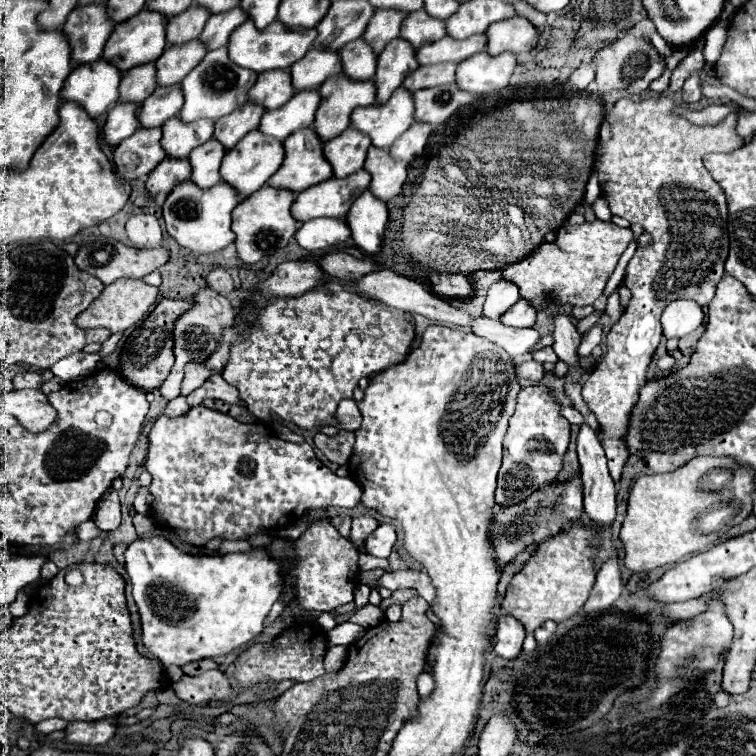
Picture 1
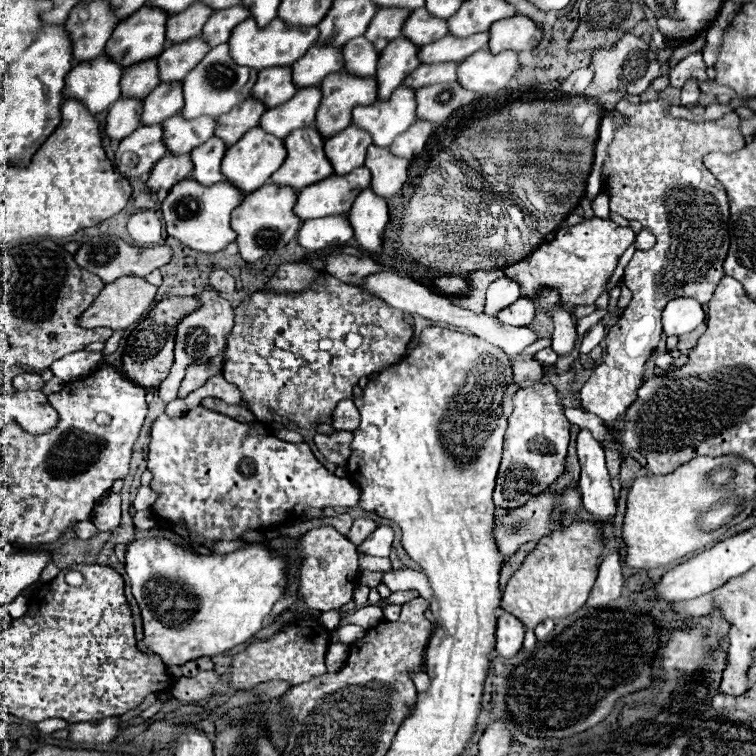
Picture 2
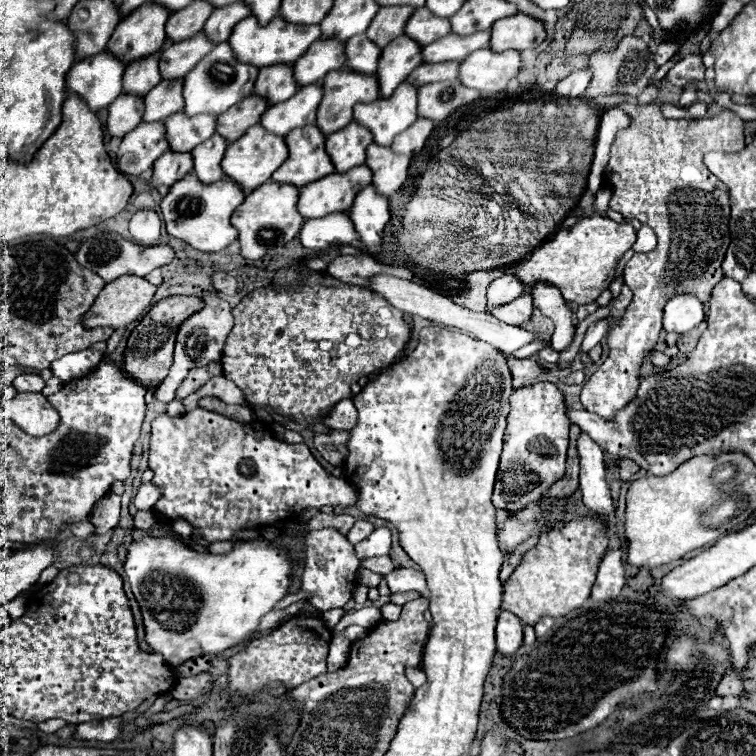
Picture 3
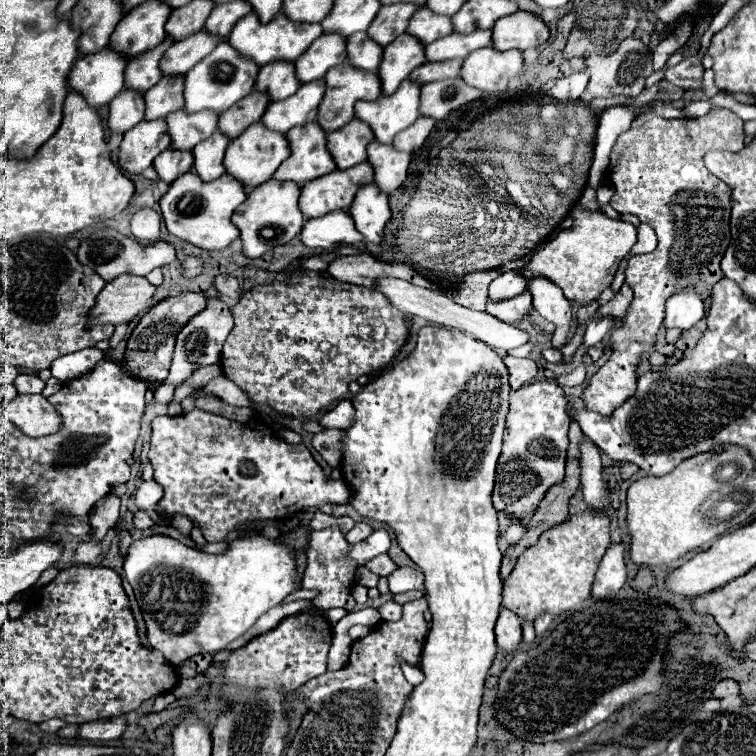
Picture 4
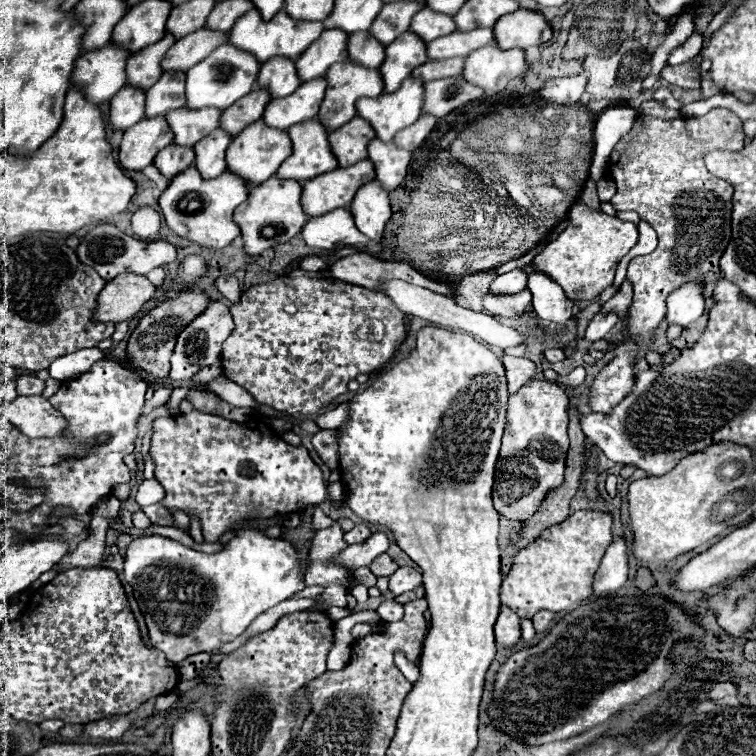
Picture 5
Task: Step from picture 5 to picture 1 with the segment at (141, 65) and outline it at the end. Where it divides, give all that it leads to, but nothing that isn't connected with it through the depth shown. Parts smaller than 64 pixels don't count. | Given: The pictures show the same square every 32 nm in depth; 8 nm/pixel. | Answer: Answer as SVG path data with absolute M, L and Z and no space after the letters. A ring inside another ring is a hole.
M140 66L140 70L128 70L122 74L118 88L118 102L144 102L156 90L156 66Z

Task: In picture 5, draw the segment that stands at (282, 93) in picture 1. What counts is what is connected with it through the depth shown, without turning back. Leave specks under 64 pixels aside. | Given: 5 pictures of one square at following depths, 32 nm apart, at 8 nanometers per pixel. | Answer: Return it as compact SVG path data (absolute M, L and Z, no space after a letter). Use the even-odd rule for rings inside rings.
M276 58L276 62L268 62L268 66L260 66L258 86L266 88L272 98L284 98L296 92L302 82L296 78L294 62L284 62L284 58Z

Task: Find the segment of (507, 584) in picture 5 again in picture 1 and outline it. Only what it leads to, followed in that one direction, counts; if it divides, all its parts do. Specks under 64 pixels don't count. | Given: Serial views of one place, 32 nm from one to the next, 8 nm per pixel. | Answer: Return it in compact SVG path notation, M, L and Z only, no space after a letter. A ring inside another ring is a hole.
M570 528L564 534L542 542L528 564L512 578L502 602L502 612L520 620L526 632L534 632L546 620L562 622L574 616L588 600L594 586L594 558L598 552L594 538L592 528Z

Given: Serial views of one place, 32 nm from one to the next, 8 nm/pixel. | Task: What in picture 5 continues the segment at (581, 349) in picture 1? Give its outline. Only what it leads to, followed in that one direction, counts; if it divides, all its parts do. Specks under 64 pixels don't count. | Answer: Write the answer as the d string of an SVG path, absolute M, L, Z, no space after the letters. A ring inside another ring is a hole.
M596 314L596 316L590 320L588 328L586 328L584 340L586 340L588 344L594 344L594 342L602 340L602 338L614 328L616 322L618 322L618 316L616 316L616 314Z

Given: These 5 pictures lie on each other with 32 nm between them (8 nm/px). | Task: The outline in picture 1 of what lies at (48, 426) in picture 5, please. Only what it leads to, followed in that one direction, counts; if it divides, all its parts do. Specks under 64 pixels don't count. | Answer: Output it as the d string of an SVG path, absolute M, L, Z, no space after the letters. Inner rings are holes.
M8 390L4 392L8 412L18 418L18 422L30 430L40 432L56 420L56 410L48 406L46 396L40 390Z

